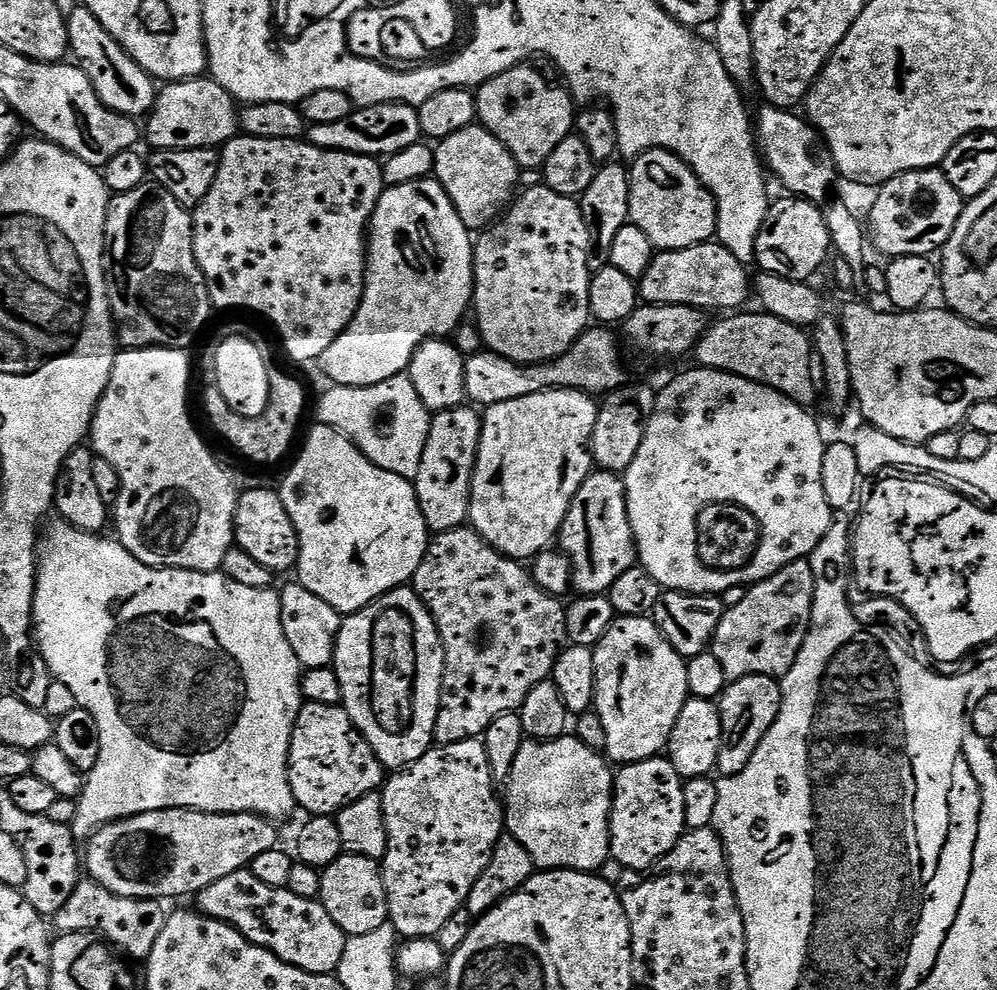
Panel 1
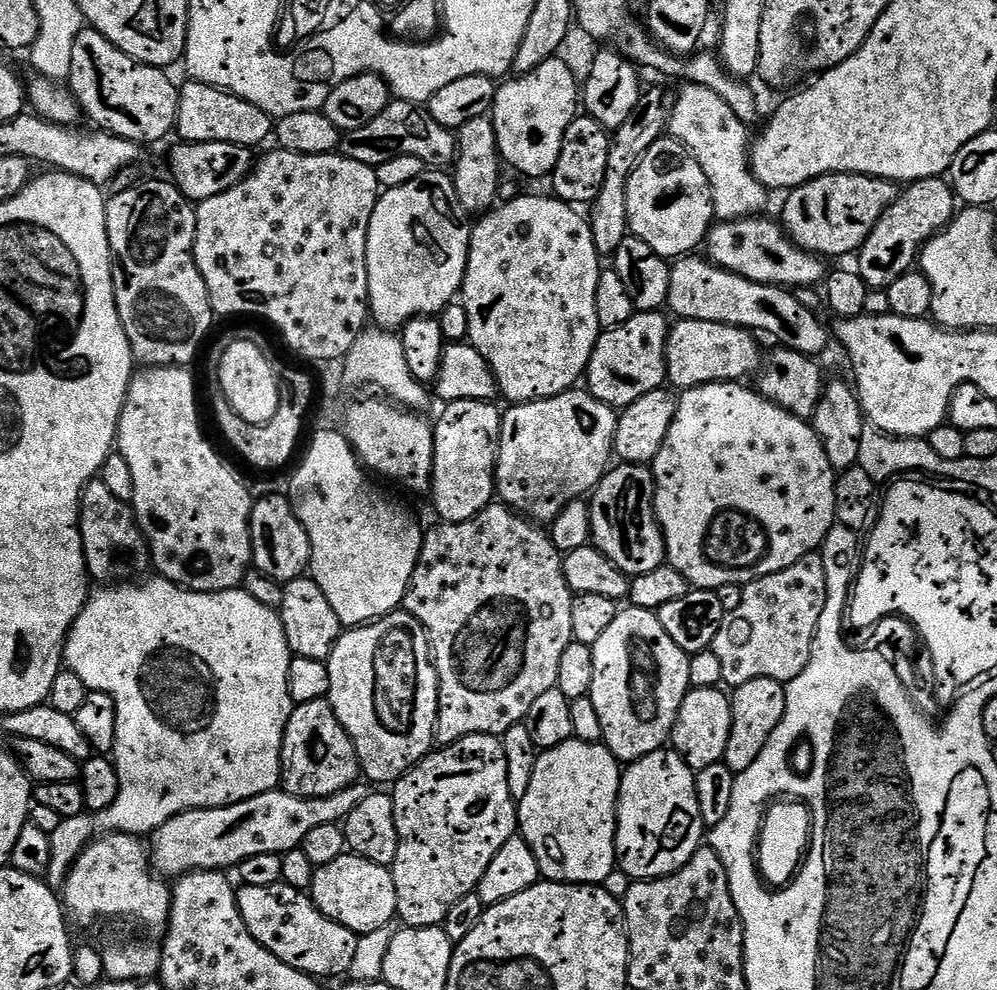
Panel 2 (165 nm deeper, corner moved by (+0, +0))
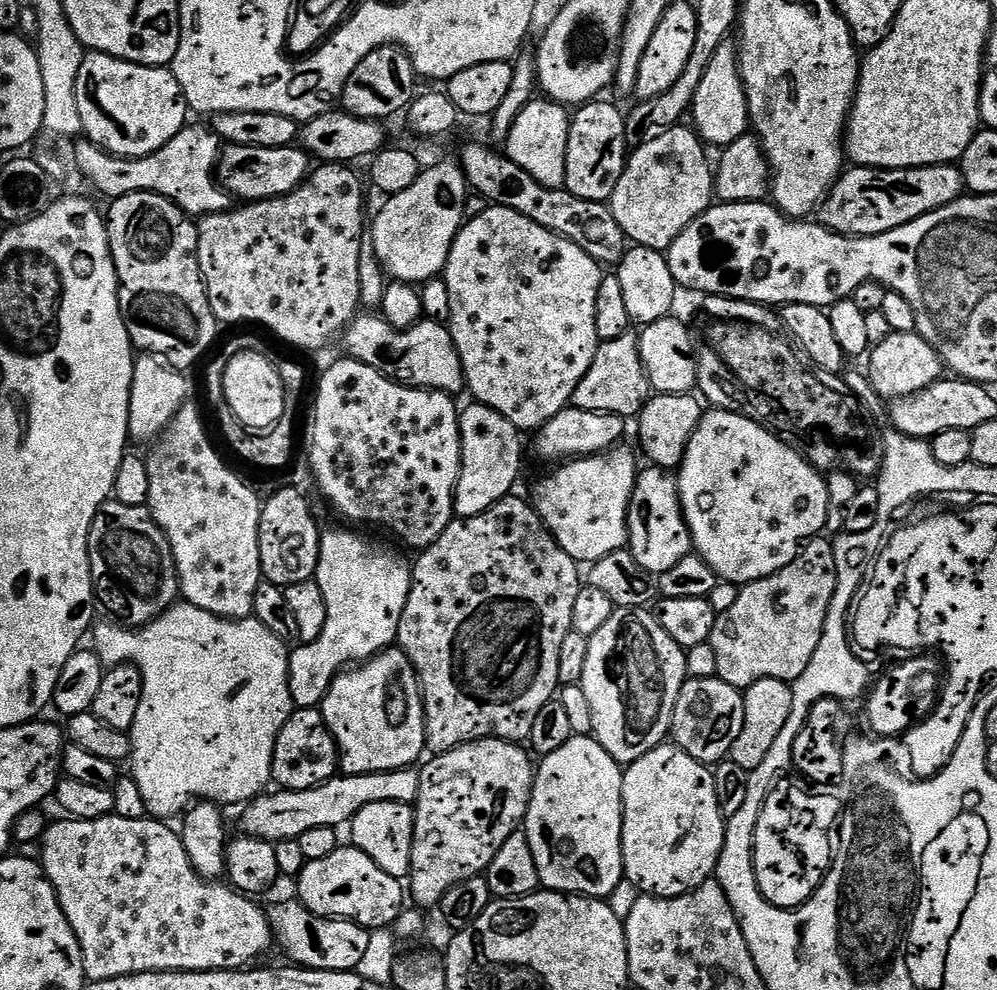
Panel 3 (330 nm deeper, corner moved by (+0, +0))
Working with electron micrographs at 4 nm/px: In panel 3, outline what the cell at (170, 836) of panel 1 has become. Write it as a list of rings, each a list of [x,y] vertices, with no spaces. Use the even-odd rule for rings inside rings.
[[[415,767],[399,768],[389,772],[371,772],[370,774],[358,774],[357,776],[345,776],[337,774],[324,784],[319,784],[310,790],[298,790],[289,792],[287,790],[276,790],[273,796],[261,794],[251,801],[243,809],[240,816],[239,831],[246,836],[253,836],[259,840],[299,840],[306,830],[315,830],[318,826],[339,829],[340,824],[347,825],[362,810],[362,806],[370,806],[374,802],[398,802],[399,804],[415,805],[420,793],[420,774]]]

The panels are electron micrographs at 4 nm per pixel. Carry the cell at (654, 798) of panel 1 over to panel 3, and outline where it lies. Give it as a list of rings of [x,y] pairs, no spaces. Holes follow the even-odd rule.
[[[665,742],[654,750],[642,754],[632,764],[623,769],[624,781],[622,782],[622,806],[624,807],[624,821],[622,822],[622,858],[624,859],[624,879],[634,882],[634,886],[645,896],[661,896],[662,898],[678,898],[690,890],[698,890],[702,882],[713,879],[718,866],[718,858],[722,854],[722,842],[724,841],[724,826],[726,817],[718,804],[718,790],[713,769],[709,765],[690,758],[675,743]]]

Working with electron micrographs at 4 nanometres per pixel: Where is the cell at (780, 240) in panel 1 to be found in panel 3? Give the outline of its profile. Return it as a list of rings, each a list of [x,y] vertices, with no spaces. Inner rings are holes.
[[[955,163],[931,164],[925,168],[861,168],[852,166],[837,178],[818,209],[819,223],[843,236],[877,236],[886,234],[906,222],[914,222],[965,195],[964,174]]]

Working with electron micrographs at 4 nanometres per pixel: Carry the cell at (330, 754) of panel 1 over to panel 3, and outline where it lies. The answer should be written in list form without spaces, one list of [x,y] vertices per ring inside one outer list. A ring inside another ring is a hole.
[[[319,707],[296,708],[292,716],[282,726],[278,742],[274,746],[272,780],[281,789],[289,792],[310,790],[324,784],[337,775],[340,754],[336,751],[336,740],[324,724],[324,714]]]

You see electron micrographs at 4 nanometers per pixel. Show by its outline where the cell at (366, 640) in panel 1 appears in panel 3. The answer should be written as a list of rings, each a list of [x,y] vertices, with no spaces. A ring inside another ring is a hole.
[[[398,646],[385,648],[371,660],[349,667],[334,677],[330,690],[324,695],[322,711],[324,724],[332,732],[340,754],[339,771],[345,776],[410,768],[420,755],[425,755],[424,696],[420,693],[420,679],[410,658]]]

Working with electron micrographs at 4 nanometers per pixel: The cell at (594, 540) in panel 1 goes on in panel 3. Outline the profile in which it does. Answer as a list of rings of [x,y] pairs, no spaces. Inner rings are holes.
[[[648,466],[636,478],[634,494],[628,507],[627,551],[632,553],[638,566],[659,574],[671,568],[682,558],[693,555],[692,535],[680,505],[680,481],[675,471]]]

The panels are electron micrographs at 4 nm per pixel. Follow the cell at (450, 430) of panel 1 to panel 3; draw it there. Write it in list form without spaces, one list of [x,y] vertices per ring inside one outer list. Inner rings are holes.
[[[469,403],[469,408],[466,407],[460,414],[460,445],[462,446],[462,454],[460,455],[460,473],[458,474],[458,482],[456,483],[456,516],[463,518],[466,516],[477,516],[486,510],[490,510],[490,506],[497,504],[502,498],[506,498],[513,491],[512,488],[516,484],[516,479],[520,476],[520,467],[524,464],[524,448],[520,445],[521,429],[515,428],[509,420],[502,414],[498,414],[498,410],[494,410],[485,404]]]

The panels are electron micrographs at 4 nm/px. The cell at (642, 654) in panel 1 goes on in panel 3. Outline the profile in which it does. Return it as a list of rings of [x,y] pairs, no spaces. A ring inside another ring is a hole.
[[[617,608],[610,622],[606,622],[598,634],[588,637],[586,670],[582,670],[579,685],[590,701],[590,714],[594,714],[592,736],[616,759],[617,764],[632,764],[642,758],[642,754],[669,739],[674,706],[688,676],[684,654],[685,649],[678,647],[674,638],[658,626],[655,615],[648,608]]]

